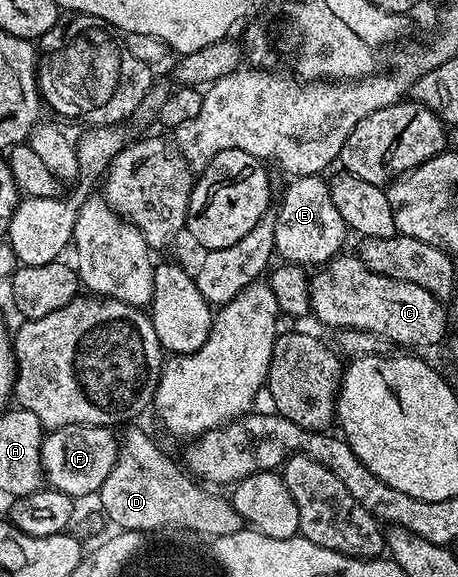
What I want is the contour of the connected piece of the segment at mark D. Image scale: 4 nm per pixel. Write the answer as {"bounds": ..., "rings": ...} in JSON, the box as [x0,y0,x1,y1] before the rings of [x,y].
{"bounds":[98,424,242,540],"rings":[[[128,424],[123,427],[122,433],[118,438],[118,449],[116,452],[116,463],[114,468],[110,468],[110,476],[102,484],[98,491],[100,498],[99,509],[105,519],[112,522],[121,531],[139,530],[141,532],[164,532],[169,526],[172,530],[193,530],[196,536],[207,536],[215,540],[233,534],[242,529],[242,519],[238,512],[233,508],[231,501],[227,497],[219,498],[216,494],[211,494],[192,474],[185,472],[181,467],[175,466],[166,455],[160,451],[160,446],[143,430],[140,424]]]}

